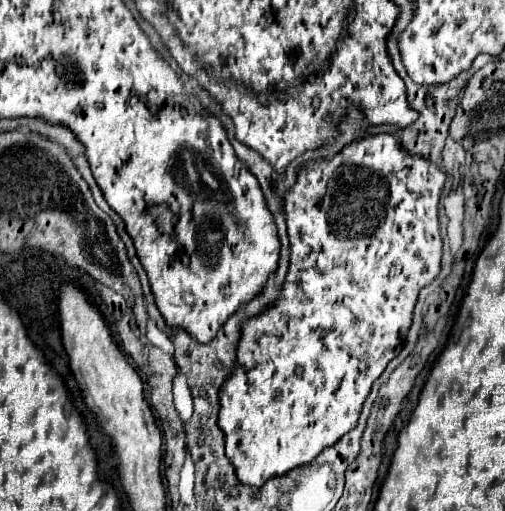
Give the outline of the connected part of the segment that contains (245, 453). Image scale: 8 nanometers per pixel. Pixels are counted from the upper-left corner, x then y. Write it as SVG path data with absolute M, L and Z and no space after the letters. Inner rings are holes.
M366 134L354 140L352 144L344 146L332 158L310 160L298 168L296 184L288 188L282 198L282 212L286 218L288 240L290 240L290 266L286 280L282 284L282 294L262 314L242 322L234 368L226 374L226 380L220 388L218 426L224 432L226 456L234 466L240 484L262 486L270 478L286 476L292 468L312 462L324 448L336 444L350 428L356 426L362 404L370 394L372 382L384 372L388 362L396 358L402 350L408 328L412 326L412 314L418 300L418 292L440 274L442 236L440 236L440 220L438 220L438 202L444 184L446 184L446 174L434 162L418 154L406 154L406 150L398 146L398 140L392 134Z

